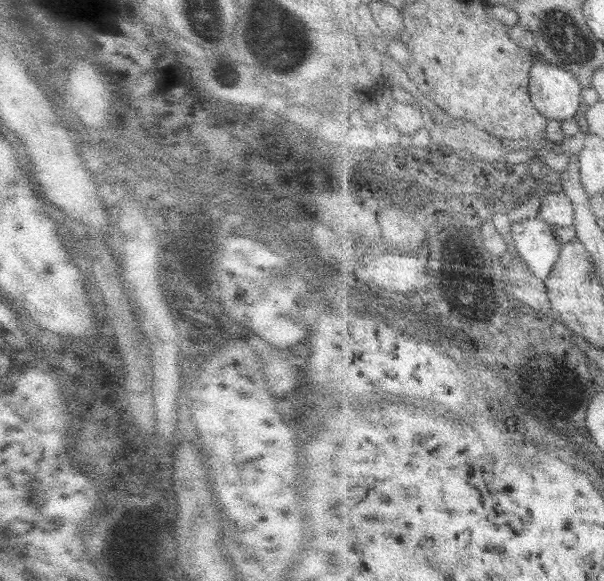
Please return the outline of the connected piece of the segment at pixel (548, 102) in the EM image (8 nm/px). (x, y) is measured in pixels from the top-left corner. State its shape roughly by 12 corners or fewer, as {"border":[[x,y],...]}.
{"border":[[537,58],[530,90],[547,119],[574,120],[581,80],[567,66]]}

